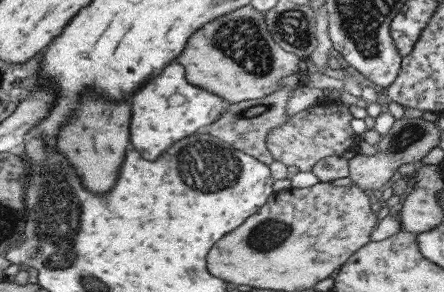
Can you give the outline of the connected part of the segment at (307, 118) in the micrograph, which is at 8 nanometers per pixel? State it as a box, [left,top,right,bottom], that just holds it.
[267,103,357,172]

